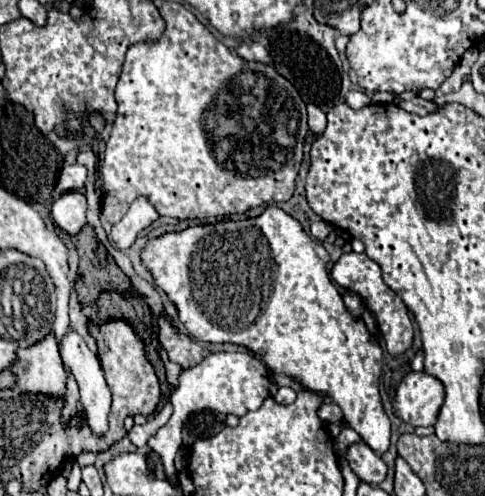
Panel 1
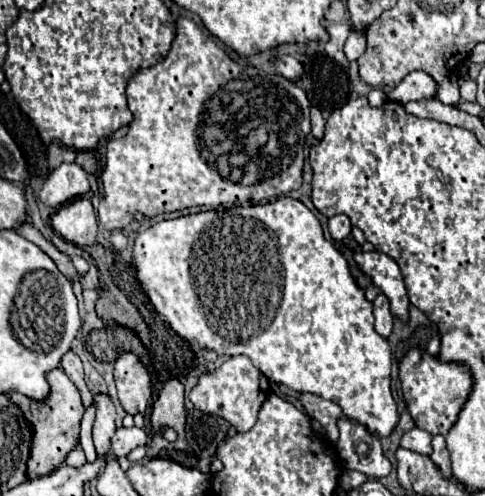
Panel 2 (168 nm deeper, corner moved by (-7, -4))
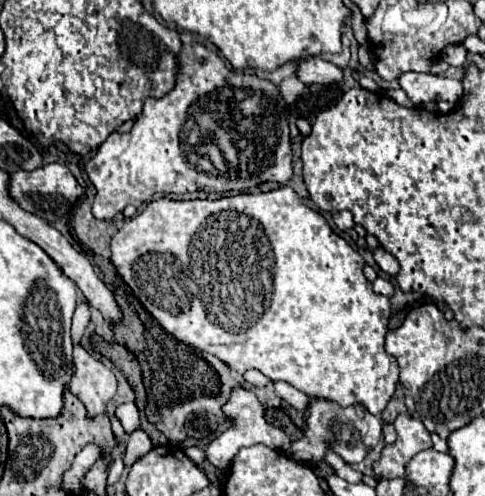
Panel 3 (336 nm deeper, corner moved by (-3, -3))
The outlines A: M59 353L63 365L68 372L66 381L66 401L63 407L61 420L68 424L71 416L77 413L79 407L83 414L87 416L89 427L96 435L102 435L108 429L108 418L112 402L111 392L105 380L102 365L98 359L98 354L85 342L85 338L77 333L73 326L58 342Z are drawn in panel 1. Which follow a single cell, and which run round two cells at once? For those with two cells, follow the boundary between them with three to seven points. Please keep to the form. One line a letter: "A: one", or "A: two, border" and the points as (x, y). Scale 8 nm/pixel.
A: two, border (68, 374), (76, 382), (79, 406)

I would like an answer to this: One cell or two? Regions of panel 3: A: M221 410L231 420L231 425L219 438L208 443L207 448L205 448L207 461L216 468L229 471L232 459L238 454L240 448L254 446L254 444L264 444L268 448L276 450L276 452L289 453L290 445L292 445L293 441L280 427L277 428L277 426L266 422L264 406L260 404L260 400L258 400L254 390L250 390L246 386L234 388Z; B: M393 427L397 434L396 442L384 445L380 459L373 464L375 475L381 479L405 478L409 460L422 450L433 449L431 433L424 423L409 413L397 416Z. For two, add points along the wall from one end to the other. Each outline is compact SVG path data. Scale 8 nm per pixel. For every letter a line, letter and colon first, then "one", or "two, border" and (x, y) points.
A: one
B: one

